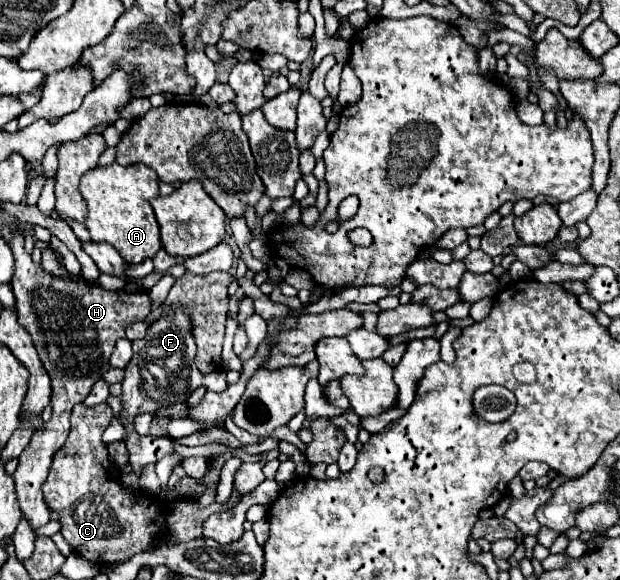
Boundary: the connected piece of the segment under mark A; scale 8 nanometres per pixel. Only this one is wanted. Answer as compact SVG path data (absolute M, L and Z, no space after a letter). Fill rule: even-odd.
M111 163L109 167L97 167L85 173L79 183L79 193L87 203L85 225L93 241L105 241L113 245L127 263L141 263L147 257L153 259L153 255L161 249L159 225L149 203L159 195L159 177L153 169L143 163L131 167L121 167L117 163Z

